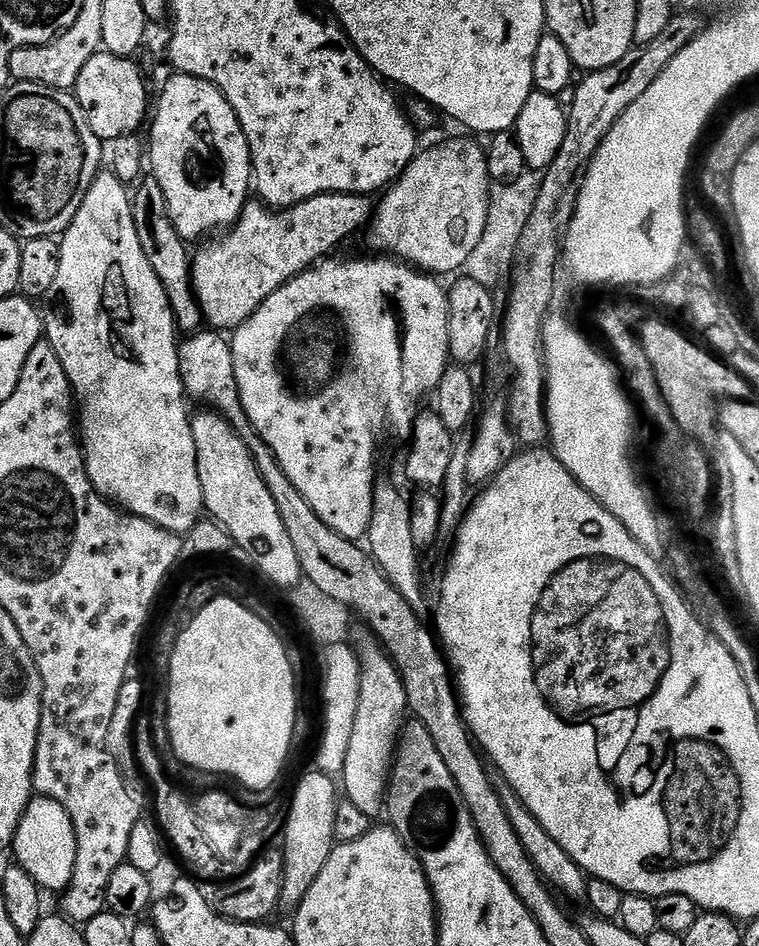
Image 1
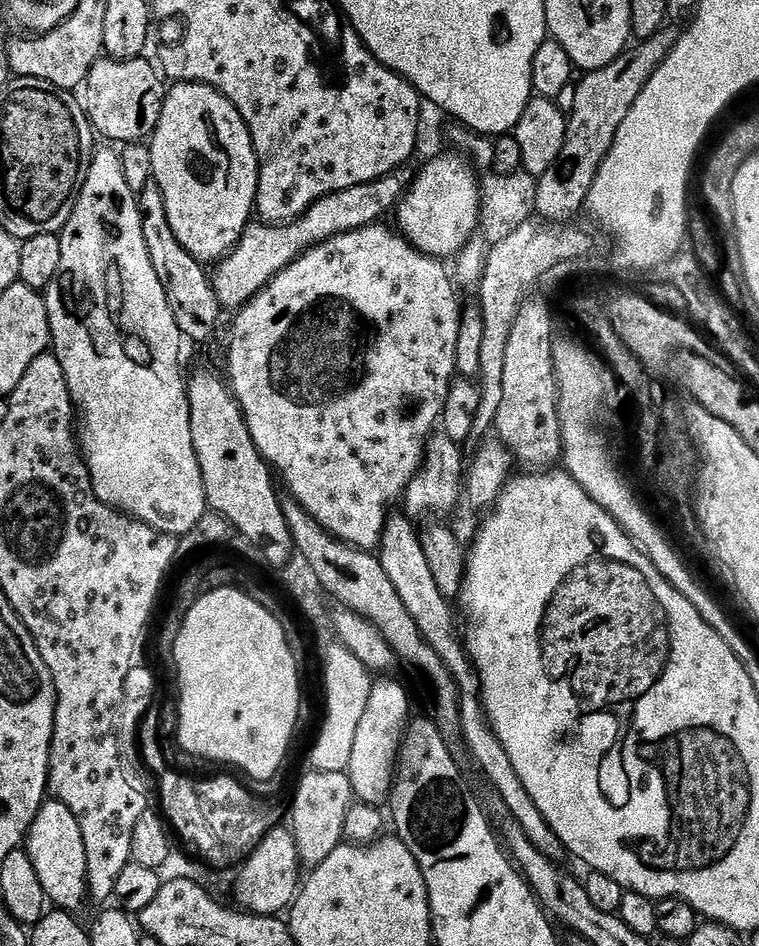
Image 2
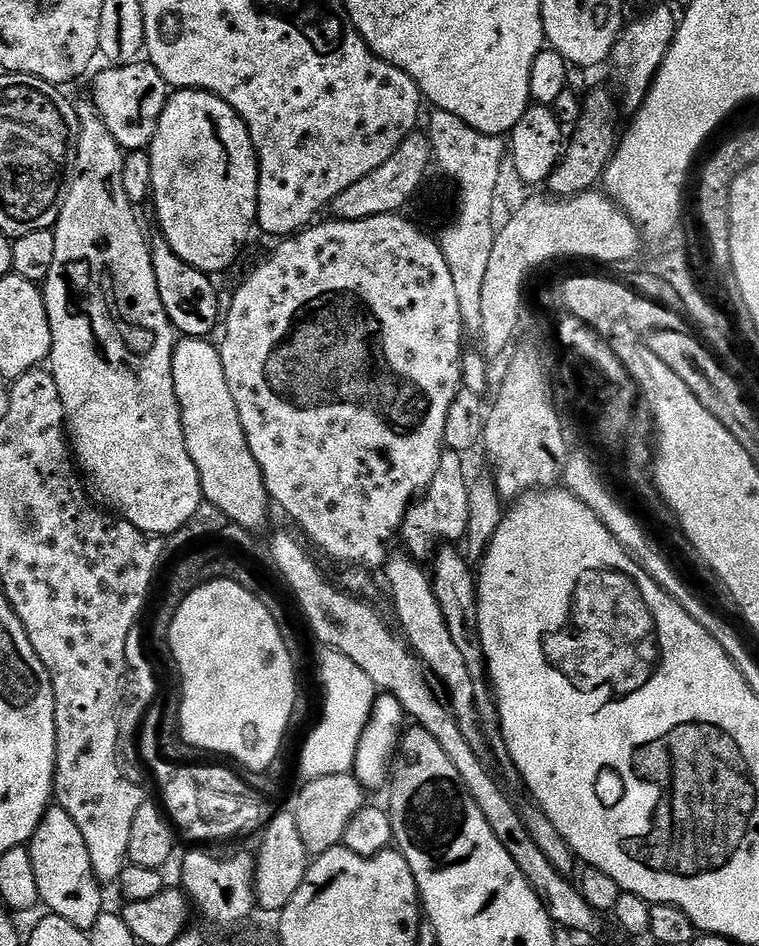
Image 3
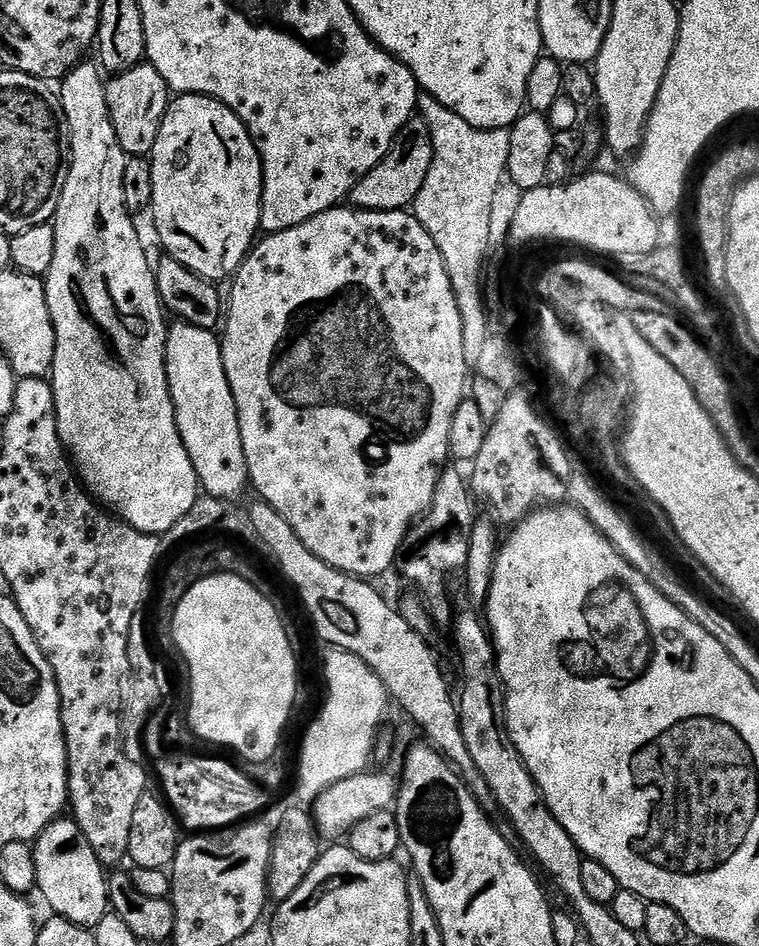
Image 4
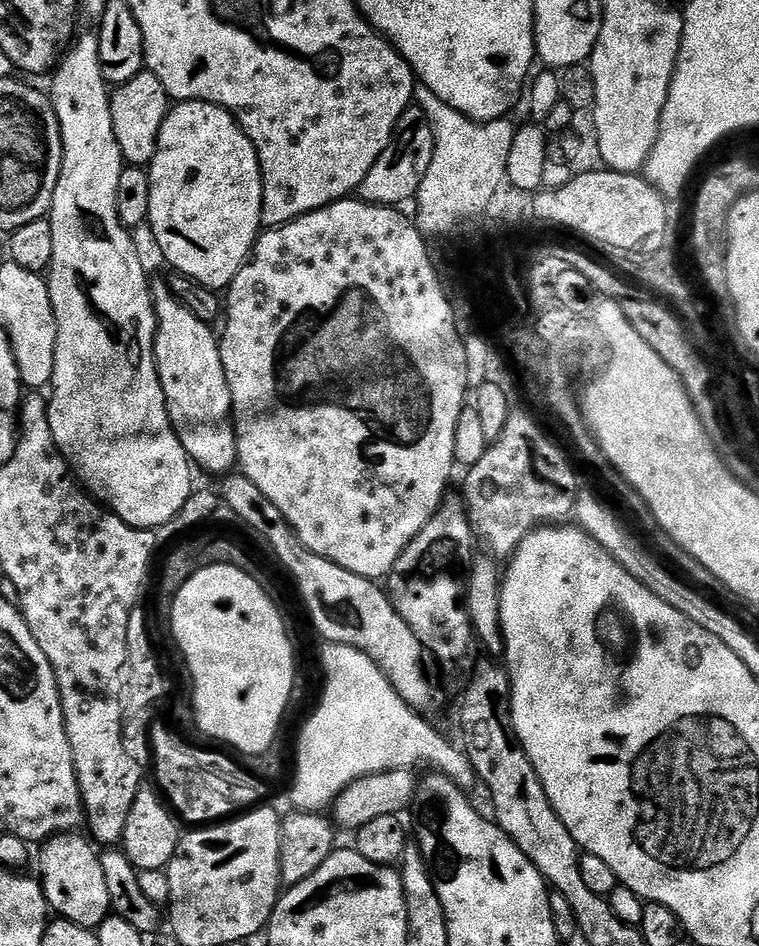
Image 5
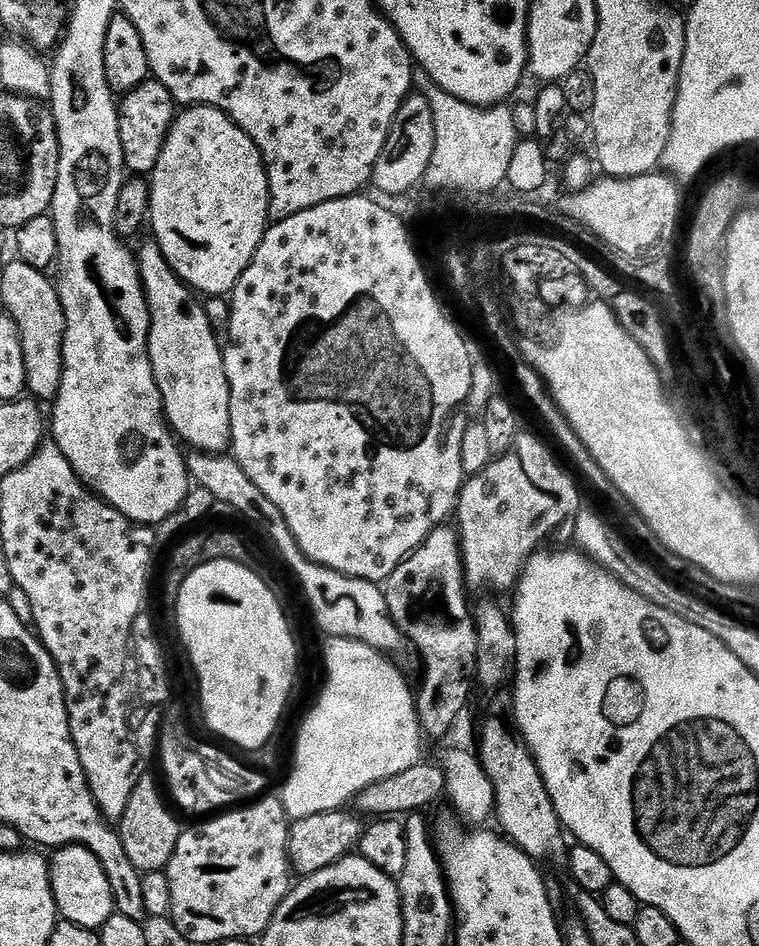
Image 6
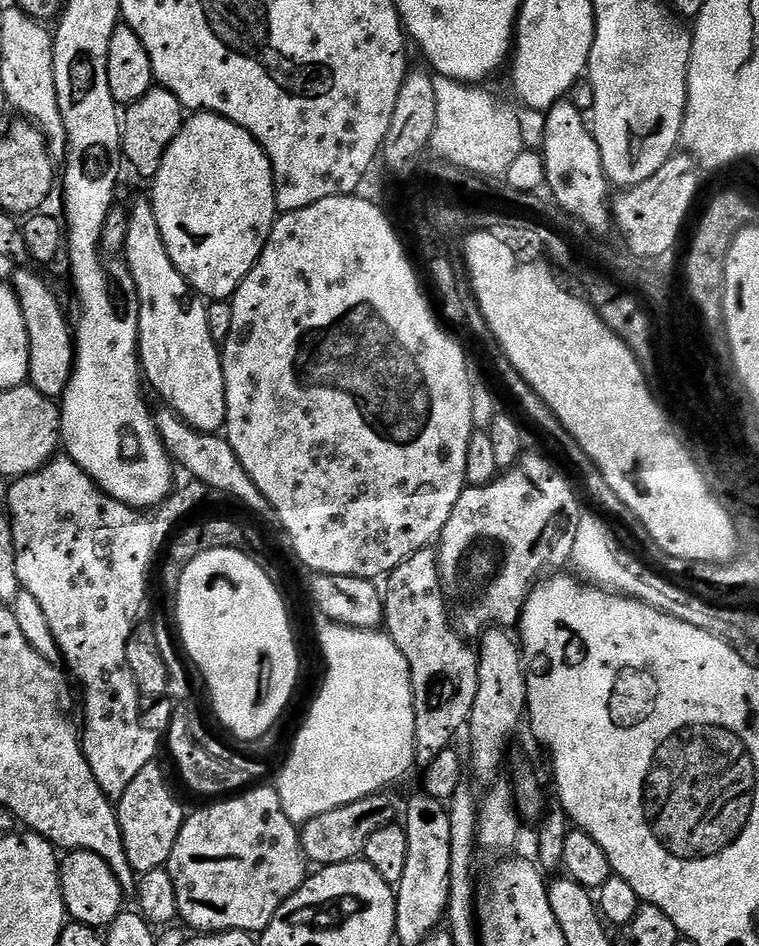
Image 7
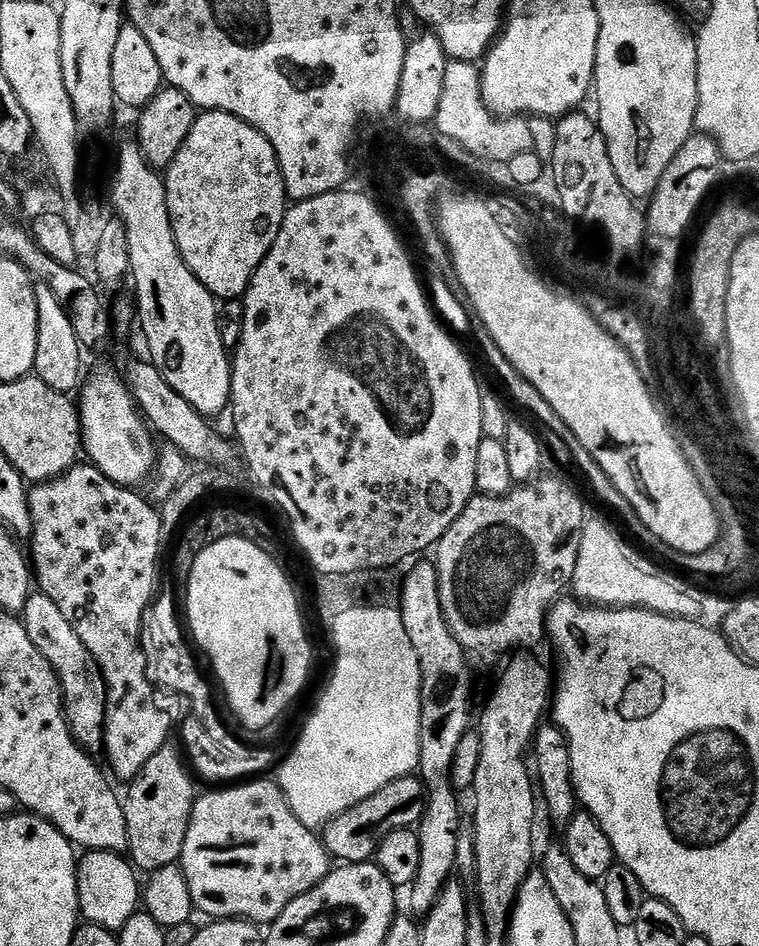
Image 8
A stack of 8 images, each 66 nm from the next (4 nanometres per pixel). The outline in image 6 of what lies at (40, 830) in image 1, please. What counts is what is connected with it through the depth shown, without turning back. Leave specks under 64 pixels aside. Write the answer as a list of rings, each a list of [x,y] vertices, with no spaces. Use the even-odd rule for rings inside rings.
[[[65,844],[51,853],[50,867],[57,913],[70,924],[93,930],[103,928],[116,912],[116,903],[110,878],[106,878],[106,870],[102,870],[102,862],[98,862],[96,855],[80,844]]]

